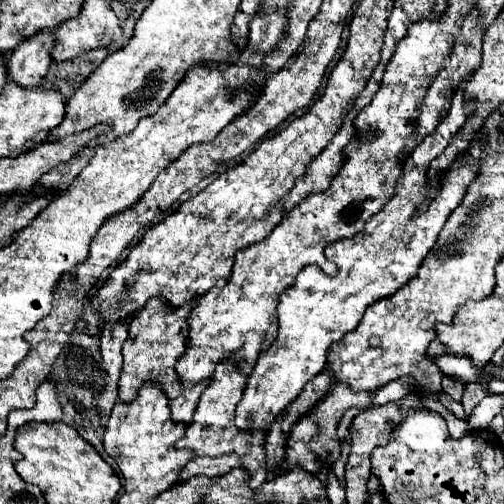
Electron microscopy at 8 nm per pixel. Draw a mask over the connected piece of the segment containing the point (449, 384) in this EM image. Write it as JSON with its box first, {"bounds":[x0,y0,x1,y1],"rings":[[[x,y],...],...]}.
{"bounds":[442,377,464,401],"rings":[[[444,377],[444,381],[442,381],[442,389],[452,397],[452,399],[456,399],[456,401],[460,401],[462,399],[462,391],[464,391],[464,385],[460,383],[460,381],[454,381],[454,379],[448,379],[448,377]]]}

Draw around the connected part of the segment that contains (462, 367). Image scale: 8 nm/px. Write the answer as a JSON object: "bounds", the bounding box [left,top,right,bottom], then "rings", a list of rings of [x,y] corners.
{"bounds":[426,355,488,385],"rings":[[[426,355],[426,358],[434,362],[434,365],[440,371],[444,371],[444,375],[448,375],[448,377],[456,377],[464,383],[482,383],[482,385],[488,383],[482,369],[474,367],[470,357],[466,357],[466,355],[444,355],[444,357],[438,358],[430,358]]]}

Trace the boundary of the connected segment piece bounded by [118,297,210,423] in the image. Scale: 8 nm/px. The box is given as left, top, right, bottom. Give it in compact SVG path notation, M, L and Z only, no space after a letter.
M152 297L144 305L144 309L140 309L134 315L134 319L130 321L128 339L126 339L124 347L122 347L124 367L122 367L122 375L120 375L120 381L118 381L118 397L120 397L120 401L132 401L138 395L138 389L142 387L142 383L146 379L152 379L152 381L160 383L164 393L170 397L172 419L184 421L184 423L192 421L192 415L194 415L196 405L198 405L198 399L200 399L202 391L210 385L210 379L204 379L194 387L184 387L174 367L176 367L178 359L184 355L184 351L186 351L186 343L188 343L188 313L192 311L194 305L196 305L196 299L192 299L190 303L184 303L180 307L172 307L168 301L164 301L160 297Z

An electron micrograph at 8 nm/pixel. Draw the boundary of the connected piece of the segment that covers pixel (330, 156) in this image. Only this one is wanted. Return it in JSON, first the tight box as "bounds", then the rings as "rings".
{"bounds":[288,111,356,211],"rings":[[[356,111],[344,119],[344,127],[336,133],[336,139],[308,165],[308,175],[296,183],[292,189],[292,195],[288,195],[288,209],[292,211],[304,197],[316,191],[324,191],[324,187],[330,185],[332,175],[336,175],[342,159],[342,149],[348,145],[348,139],[352,139],[352,119],[356,117]]]}

